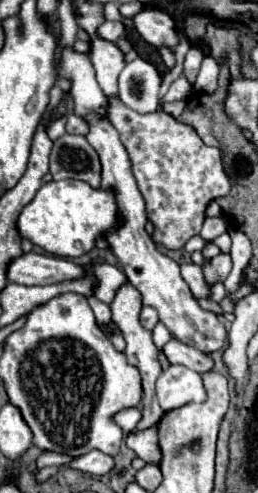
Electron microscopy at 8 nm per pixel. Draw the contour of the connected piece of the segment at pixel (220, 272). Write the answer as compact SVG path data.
M221 252L219 256L211 258L211 262L207 266L203 266L203 272L205 272L207 284L213 284L217 280L225 280L227 274L231 272L231 256Z

